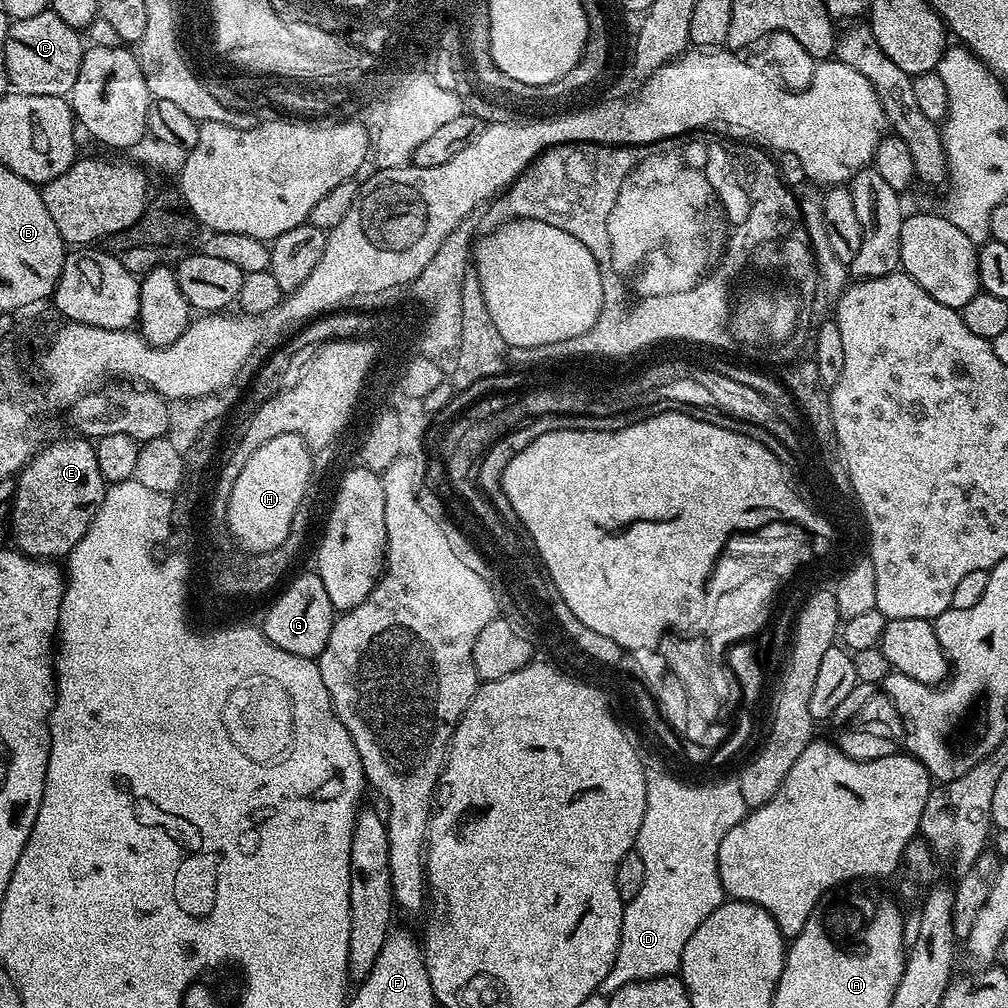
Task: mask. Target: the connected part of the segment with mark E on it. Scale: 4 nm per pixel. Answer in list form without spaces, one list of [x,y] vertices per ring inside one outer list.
[[[88,438],[75,439],[56,440],[48,445],[45,443],[15,477],[16,494],[12,497],[10,540],[16,543],[13,544],[15,551],[31,556],[33,560],[52,562],[57,559],[55,556],[67,557],[72,548],[78,546],[82,534],[86,534],[104,497],[106,482],[98,470],[93,441]]]

